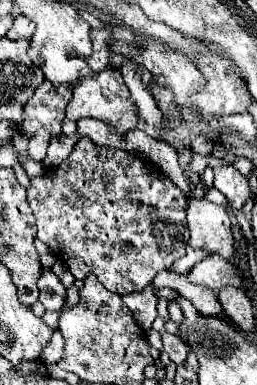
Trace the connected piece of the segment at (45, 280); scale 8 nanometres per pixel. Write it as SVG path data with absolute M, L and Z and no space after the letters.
M42 269L40 271L38 289L40 289L40 301L46 309L54 309L54 311L62 309L62 305L66 301L66 287L52 273L52 269Z

